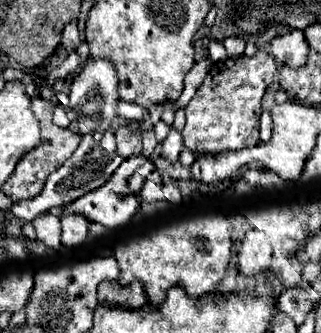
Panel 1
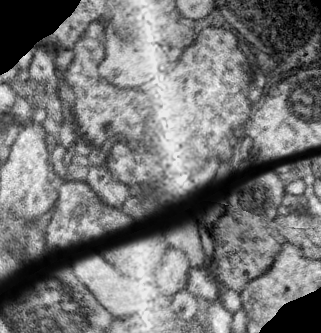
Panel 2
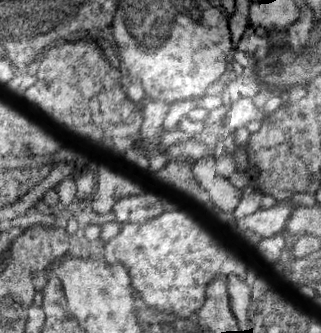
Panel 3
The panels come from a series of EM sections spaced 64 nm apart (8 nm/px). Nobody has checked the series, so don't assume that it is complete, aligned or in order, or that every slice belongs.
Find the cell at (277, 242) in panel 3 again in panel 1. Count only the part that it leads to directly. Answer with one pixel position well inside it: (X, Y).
(74, 229)

